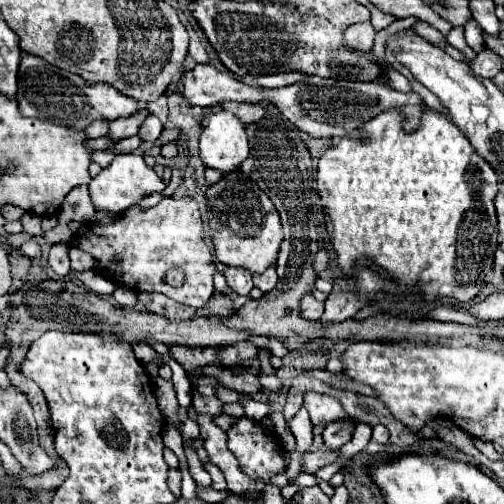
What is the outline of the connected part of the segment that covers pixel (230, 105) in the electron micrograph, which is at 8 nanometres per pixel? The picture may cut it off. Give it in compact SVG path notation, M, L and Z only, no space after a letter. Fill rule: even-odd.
M228 101L224 103L224 107L232 113L236 113L236 117L240 117L240 121L244 125L250 123L258 123L264 117L264 105L262 103L238 103L238 101Z

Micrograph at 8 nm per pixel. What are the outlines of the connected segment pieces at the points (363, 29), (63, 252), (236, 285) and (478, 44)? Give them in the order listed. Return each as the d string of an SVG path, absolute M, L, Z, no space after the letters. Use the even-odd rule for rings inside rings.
M356 23L356 25L350 25L346 31L344 31L344 41L348 45L348 49L354 49L354 51L372 51L372 45L374 45L374 27L370 23Z
M56 243L50 249L48 255L48 267L60 277L64 279L70 271L70 259L68 259L68 245L66 243Z
M228 267L228 269L224 271L224 277L226 277L230 289L232 289L234 293L238 293L238 295L248 295L250 289L254 287L252 275L250 275L244 267Z
M473 18L467 23L464 36L468 46L472 48L477 54L485 49L482 30Z

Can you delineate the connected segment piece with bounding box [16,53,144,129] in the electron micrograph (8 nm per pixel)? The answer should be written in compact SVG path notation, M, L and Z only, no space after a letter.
M22 53L16 101L24 117L42 119L42 121L50 121L50 123L72 127L72 129L84 129L96 119L116 121L122 117L132 117L134 113L144 109L136 99L122 95L108 83L88 83L80 75L58 69L46 63L44 59L28 55L28 53Z

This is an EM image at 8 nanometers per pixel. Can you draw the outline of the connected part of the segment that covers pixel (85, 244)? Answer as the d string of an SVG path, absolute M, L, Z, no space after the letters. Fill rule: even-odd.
M164 197L158 205L142 209L140 205L128 207L118 219L110 225L86 223L76 241L78 249L86 251L94 259L94 271L114 281L116 285L128 287L136 293L164 293L166 297L190 305L202 307L214 295L214 271L216 263L212 261L212 251L204 239L204 221L196 199L182 197ZM168 269L182 269L184 283L180 287L164 281Z

